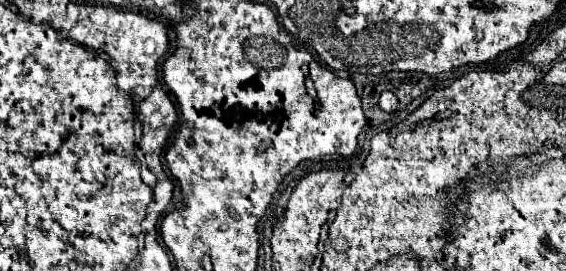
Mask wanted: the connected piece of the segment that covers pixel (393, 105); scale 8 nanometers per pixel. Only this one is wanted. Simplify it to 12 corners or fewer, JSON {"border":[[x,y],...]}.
{"border":[[385,91],[379,99],[379,109],[393,113],[399,107],[397,97]]}

